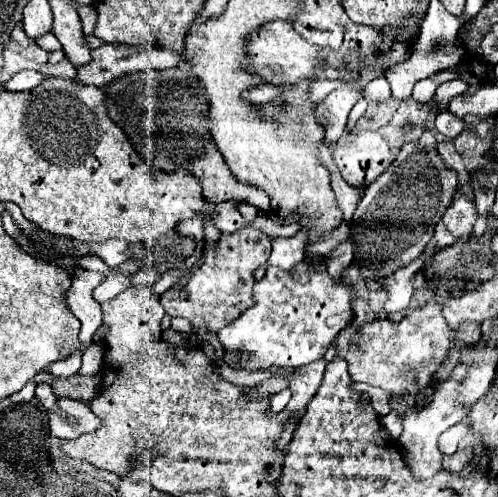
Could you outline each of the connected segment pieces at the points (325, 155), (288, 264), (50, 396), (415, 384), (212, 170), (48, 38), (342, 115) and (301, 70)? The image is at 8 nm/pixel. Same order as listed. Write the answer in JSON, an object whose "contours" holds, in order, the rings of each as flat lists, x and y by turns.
{"contours":[[[320,144,320,154,322,154,323,164,330,172,331,187,334,190,334,194,336,194,336,204,342,210,340,212,342,220,350,222,352,220,352,212,358,206,358,192,356,192,354,186,344,182,341,173,336,168,331,152,328,152,328,148,324,144]],[[298,232,292,238,274,238,272,254,268,264,278,266,282,270,290,270,294,264,302,260,302,244,306,242,306,234]],[[38,384,36,386,36,398,40,400,40,404,46,412,58,412,58,398,54,396,54,392,48,384]],[[426,302,420,308,410,308,398,322,374,320,362,326,346,326,336,338,336,356,348,362,352,382,364,382,378,386,390,396,394,394,418,394,430,386,438,372,438,366,446,360,452,346,476,344,480,340,480,326,474,322,460,324,458,330,450,330,442,316,440,302]],[[206,148,206,152,200,158,194,158,190,172,198,178,206,202,216,206,216,204,228,202,228,200,230,202,244,200,244,202,254,204,256,208,264,210,268,216,272,216,272,220,276,224,280,224,278,218,274,216,274,212,270,210,270,196,266,192,262,192,260,188,254,188,250,184,240,184,240,180,226,166,222,154,216,152,214,148]],[[48,32,48,34,40,36,36,42,38,42,38,46,40,46,40,48,44,48,46,52,54,52,62,49,62,45,58,40,56,40,56,36,54,36,52,32]],[[350,80,342,82,341,86,326,98,326,102,322,102,322,106,318,108,318,114,322,118,326,114,329,122,324,139,326,145,338,141,343,135,349,112,362,98,362,92,364,92,364,88,358,88,356,82]],[[270,22,262,26,252,40,248,42,248,62,246,70,262,76,268,82,298,82,298,80,316,80,318,78,318,64,320,64,320,48,308,44,298,32,294,32,290,22]]]}

